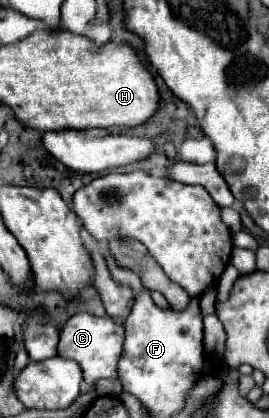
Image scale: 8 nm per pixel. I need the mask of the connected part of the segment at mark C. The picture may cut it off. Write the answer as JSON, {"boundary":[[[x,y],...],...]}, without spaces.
{"boundary":[[[79,312],[73,314],[65,326],[61,328],[61,336],[59,336],[59,356],[61,358],[71,358],[75,360],[81,370],[83,370],[83,378],[89,386],[93,386],[97,380],[109,378],[115,380],[117,378],[117,362],[123,354],[123,326],[113,324],[113,320],[109,316],[99,318],[87,312]]]}

